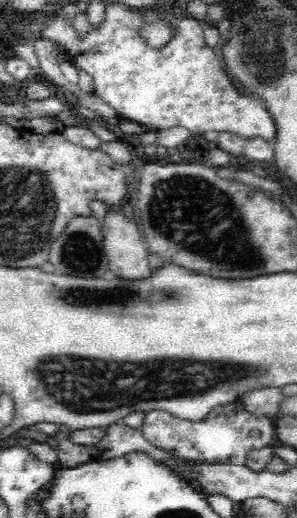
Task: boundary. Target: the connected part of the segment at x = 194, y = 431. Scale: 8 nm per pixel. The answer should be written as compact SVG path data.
M236 400L213 407L199 420L182 419L168 411L148 411L141 430L152 447L169 457L243 465L245 451L272 445L277 435L273 421L272 417L248 413Z

